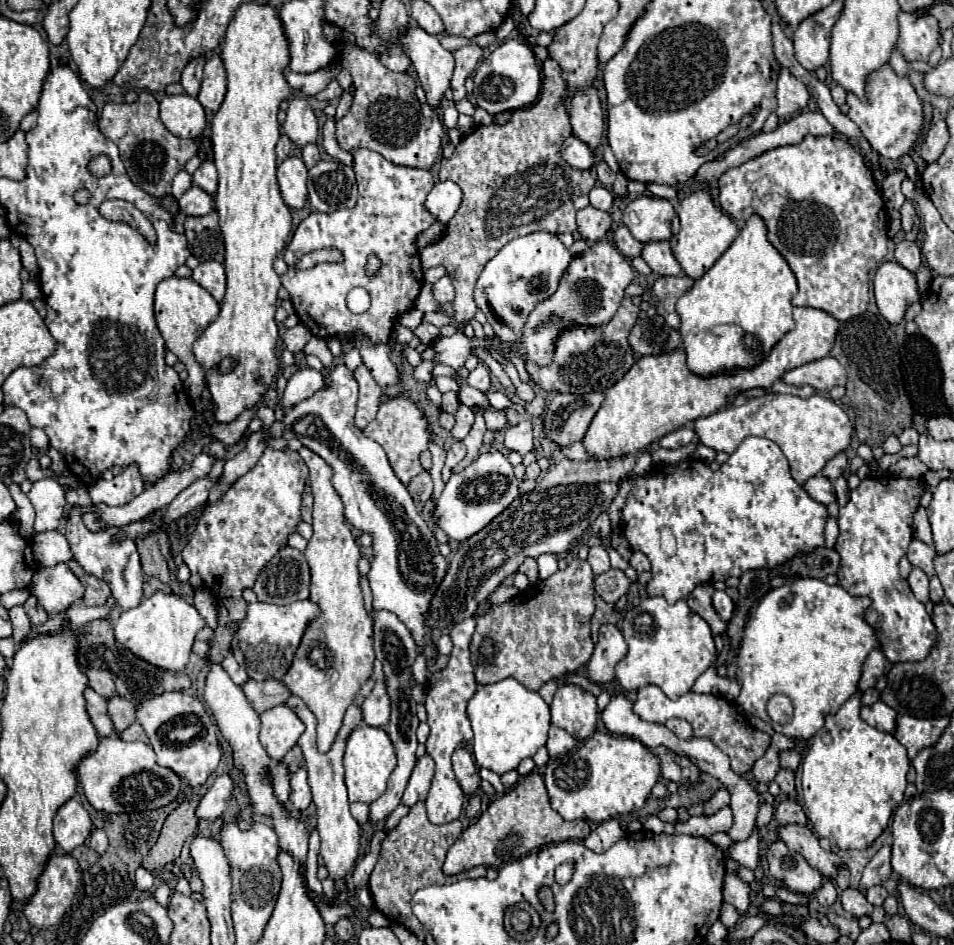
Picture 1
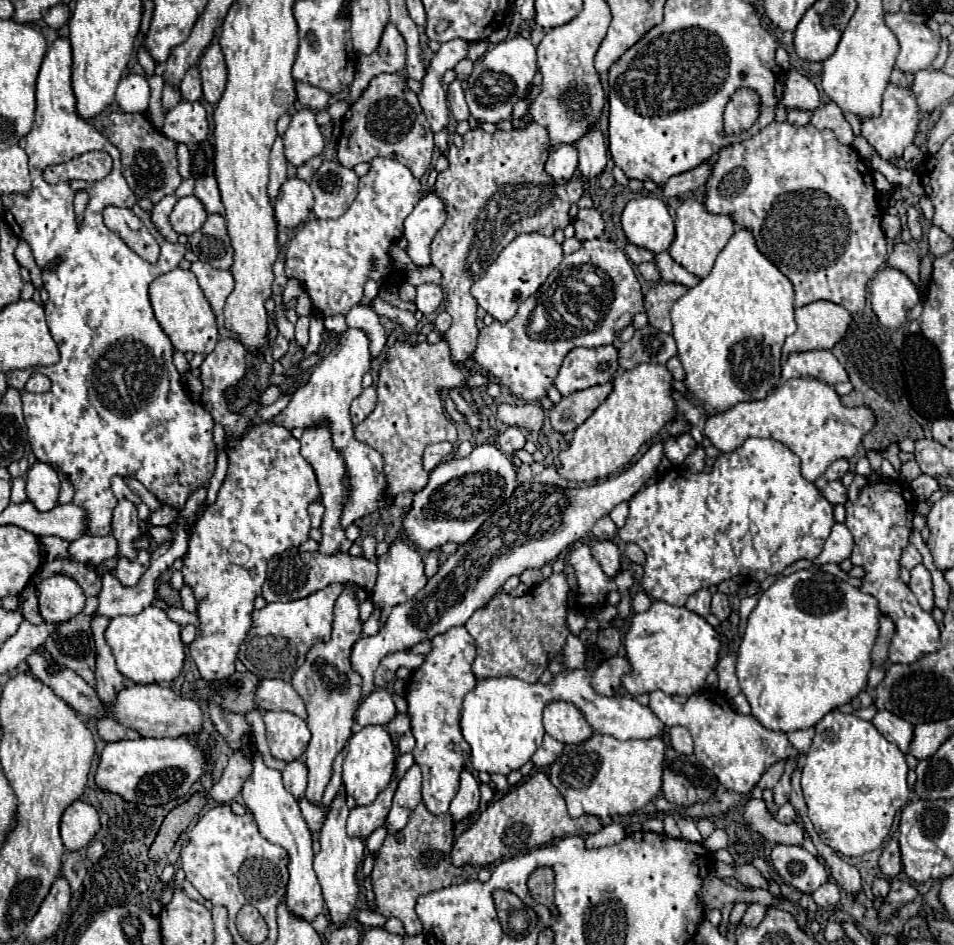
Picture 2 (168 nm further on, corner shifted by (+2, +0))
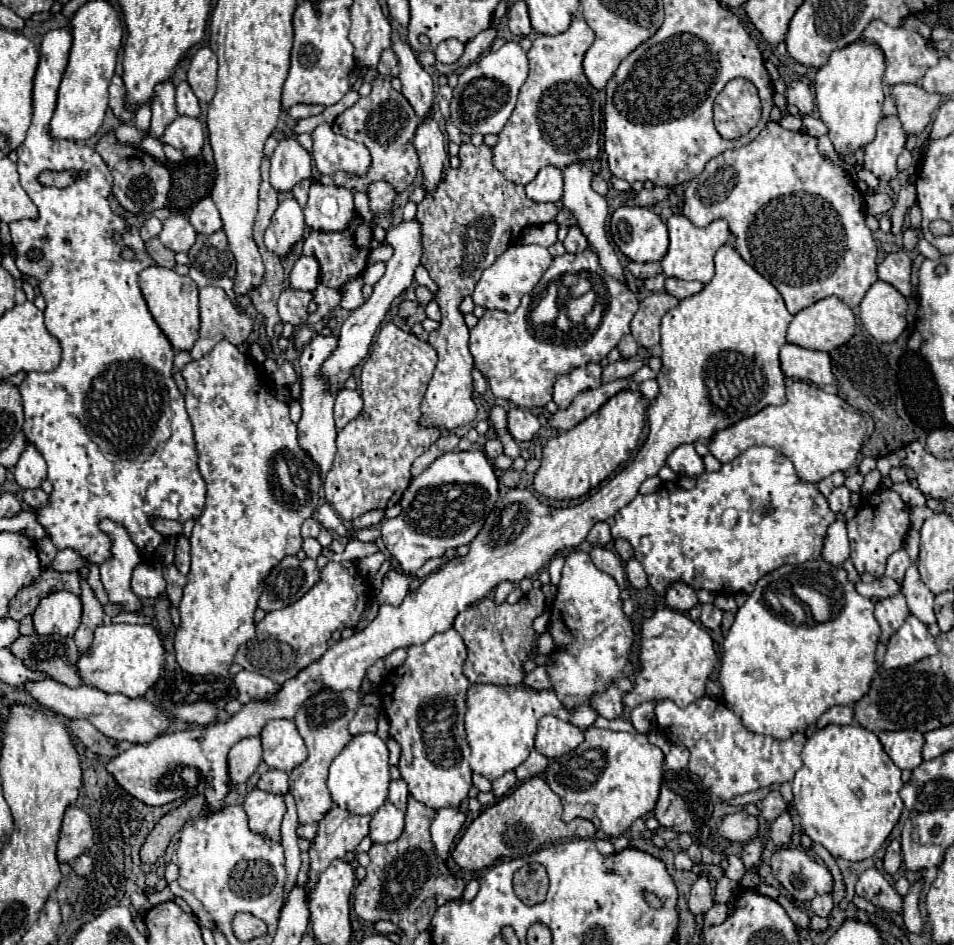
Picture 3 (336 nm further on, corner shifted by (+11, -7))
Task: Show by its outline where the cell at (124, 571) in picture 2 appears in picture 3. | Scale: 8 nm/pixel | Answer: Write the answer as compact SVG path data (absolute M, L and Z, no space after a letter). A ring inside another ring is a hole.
M140 562L132 572L132 592L138 598L156 598L166 590L162 568L158 564Z

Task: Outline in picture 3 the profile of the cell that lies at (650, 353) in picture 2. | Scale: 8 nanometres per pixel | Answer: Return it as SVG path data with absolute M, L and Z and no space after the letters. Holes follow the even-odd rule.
M638 348L638 354L632 358L620 358L618 362L612 362L602 372L602 382L614 382L620 378L632 378L634 372L642 366L646 366L646 360L652 358L652 352L648 348Z

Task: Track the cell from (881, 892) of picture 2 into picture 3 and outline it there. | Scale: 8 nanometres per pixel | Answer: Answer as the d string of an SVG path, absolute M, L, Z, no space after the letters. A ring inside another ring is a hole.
M868 868L860 876L860 880L856 882L856 894L888 912L902 912L902 898L896 894L884 874L874 868Z

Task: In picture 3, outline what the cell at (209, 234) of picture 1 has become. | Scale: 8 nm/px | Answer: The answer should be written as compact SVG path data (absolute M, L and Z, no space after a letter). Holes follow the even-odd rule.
M222 230L214 234L198 234L196 244L188 252L190 266L202 272L210 280L232 278L236 262L232 252L226 248L226 234Z

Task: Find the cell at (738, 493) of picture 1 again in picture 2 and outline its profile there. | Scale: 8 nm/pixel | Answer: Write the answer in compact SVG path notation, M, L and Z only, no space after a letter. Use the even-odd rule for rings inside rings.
M749 437L733 453L719 455L711 473L689 473L685 467L673 467L661 481L643 487L629 501L629 517L627 517L625 525L619 529L619 537L625 543L637 543L643 549L643 553L647 555L645 573L643 573L643 579L641 579L641 585L647 591L647 595L653 597L653 599L661 599L661 601L665 601L669 605L685 605L689 595L693 595L699 589L705 589L705 587L711 587L711 585L719 585L721 581L727 581L727 579L733 579L737 583L763 581L769 575L781 573L785 567L793 565L799 559L815 561L819 557L819 553L823 551L823 543L825 543L827 535L831 533L833 523L835 523L835 519L833 519L833 505L821 495L821 491L815 487L815 483L803 479L801 467L799 467L799 457L789 447L785 447L783 443L779 443L775 439L755 439L755 437Z

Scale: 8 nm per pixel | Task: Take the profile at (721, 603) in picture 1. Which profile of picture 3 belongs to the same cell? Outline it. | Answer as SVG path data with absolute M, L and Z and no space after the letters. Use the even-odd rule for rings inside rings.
M702 604L702 614L700 614L700 622L710 628L710 630L718 630L720 628L720 620L722 620L722 610L716 608L714 604Z

